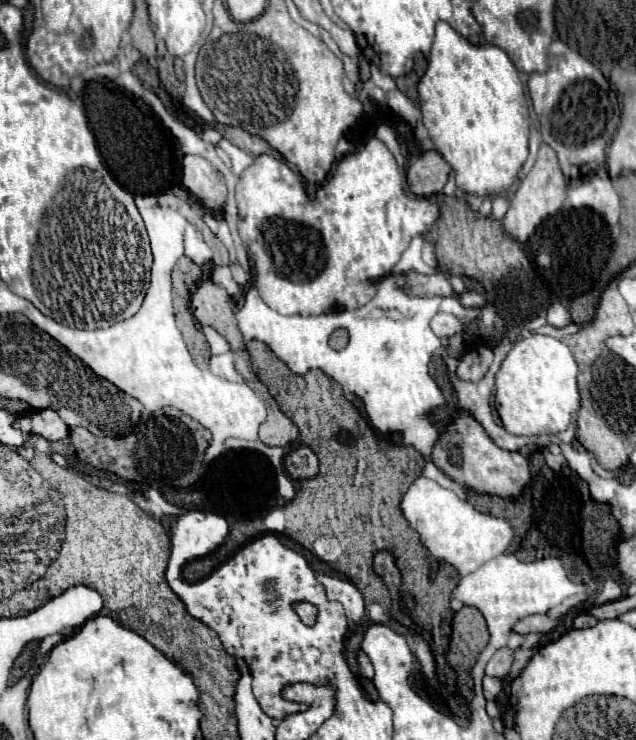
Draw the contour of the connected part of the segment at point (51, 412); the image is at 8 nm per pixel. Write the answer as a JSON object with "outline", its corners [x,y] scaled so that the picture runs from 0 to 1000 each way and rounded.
{"outline":[[[49,553],[39,561],[24,561],[20,574],[39,588],[64,588],[77,596],[99,593],[108,585],[108,577],[86,553]]]}

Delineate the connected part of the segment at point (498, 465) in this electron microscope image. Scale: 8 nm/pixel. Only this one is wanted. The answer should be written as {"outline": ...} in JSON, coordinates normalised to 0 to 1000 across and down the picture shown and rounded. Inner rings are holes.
{"outline":[[[722,558],[715,572],[693,588],[678,615],[681,626],[715,653],[722,653],[734,664],[747,664],[756,669],[785,669],[794,674],[810,674],[835,647],[832,623],[819,612],[803,612],[785,607],[763,580],[734,558]]]}

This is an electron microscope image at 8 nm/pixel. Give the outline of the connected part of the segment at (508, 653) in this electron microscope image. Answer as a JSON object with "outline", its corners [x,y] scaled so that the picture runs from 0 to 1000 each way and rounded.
{"outline":[[[791,874],[785,877],[772,893],[766,896],[763,901],[763,912],[772,912],[772,915],[794,915],[803,904],[803,896],[807,896],[807,880],[800,874]]]}

